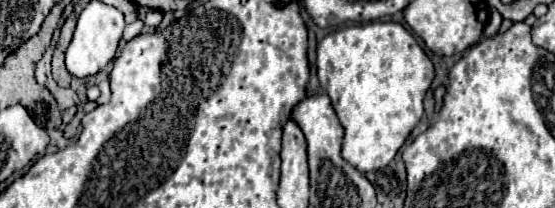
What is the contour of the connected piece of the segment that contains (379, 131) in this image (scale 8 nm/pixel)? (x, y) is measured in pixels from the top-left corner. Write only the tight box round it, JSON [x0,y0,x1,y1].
[317,21,435,173]

